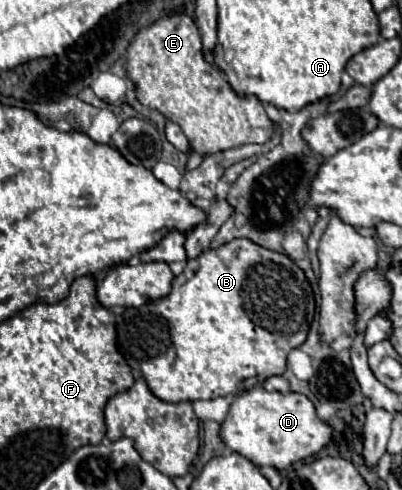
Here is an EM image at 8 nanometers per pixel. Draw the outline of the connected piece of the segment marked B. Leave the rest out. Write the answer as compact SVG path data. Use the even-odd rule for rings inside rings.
M235 238L215 250L205 250L201 252L197 258L189 260L185 270L175 276L173 280L173 290L159 298L159 300L149 300L147 304L143 304L143 308L127 308L125 314L121 312L121 316L117 318L117 348L121 352L121 356L125 358L125 362L131 366L131 370L137 370L145 380L147 386L151 388L151 392L155 396L159 396L165 402L193 402L193 400L211 400L211 398L219 398L219 396L229 396L229 394L237 394L239 386L243 380L247 378L253 379L253 386L259 384L269 378L269 376L277 376L285 372L285 360L291 348L299 348L305 338L307 338L307 330L309 324L313 320L315 314L315 300L313 300L313 290L303 274L303 270L285 254L267 250L247 238Z

